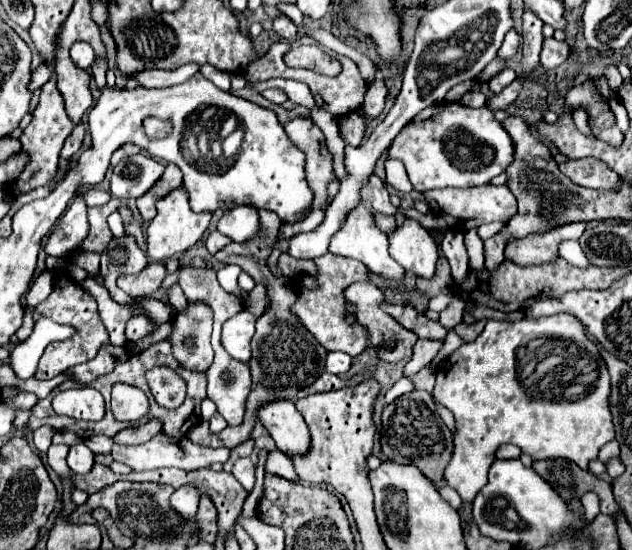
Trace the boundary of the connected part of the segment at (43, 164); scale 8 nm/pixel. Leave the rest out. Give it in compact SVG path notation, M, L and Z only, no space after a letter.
M51 77L43 87L41 87L41 97L39 97L39 105L33 111L33 121L23 129L23 135L19 137L21 141L21 149L25 149L29 153L29 163L25 167L25 171L21 173L21 177L17 179L17 193L27 193L39 185L47 185L53 181L53 175L57 171L57 161L59 161L59 153L63 147L63 141L67 139L67 135L75 129L73 123L69 123L69 117L65 115L65 105L63 105L63 95L57 91L57 81L55 77Z

